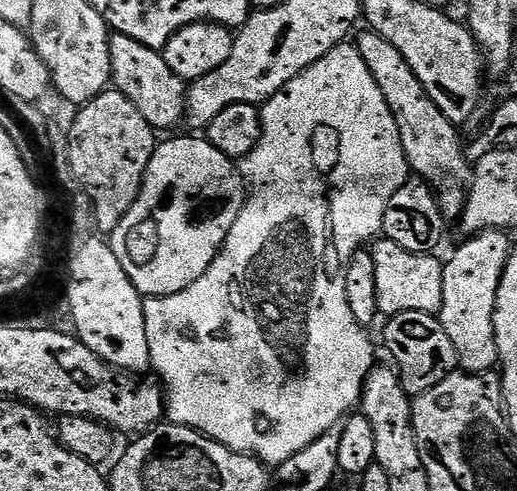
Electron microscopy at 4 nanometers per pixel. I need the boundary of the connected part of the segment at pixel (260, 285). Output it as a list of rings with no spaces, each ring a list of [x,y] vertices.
[[[343,44],[332,48],[332,52],[316,60],[316,64],[300,72],[300,76],[288,80],[288,84],[284,84],[276,96],[266,101],[260,113],[260,140],[254,151],[240,162],[240,173],[248,187],[246,207],[240,212],[236,224],[232,224],[232,232],[228,232],[221,252],[216,260],[212,260],[208,272],[196,280],[196,284],[188,284],[184,292],[176,292],[172,296],[146,298],[142,307],[148,332],[150,365],[153,373],[158,373],[157,381],[164,387],[165,417],[171,423],[199,430],[229,450],[238,454],[252,454],[267,467],[276,468],[286,462],[288,456],[296,456],[296,452],[308,448],[316,436],[324,436],[332,424],[342,422],[359,405],[362,385],[366,382],[371,366],[375,365],[376,358],[370,347],[370,338],[366,335],[369,333],[359,326],[352,316],[352,310],[348,308],[348,292],[344,292],[346,266],[358,249],[382,234],[382,217],[388,208],[388,200],[396,196],[399,188],[411,177],[412,171],[404,156],[404,144],[400,140],[400,128],[396,128],[392,108],[388,108],[384,92],[380,92],[376,80],[372,80],[372,72],[368,72],[368,64],[364,64],[357,45]]]

